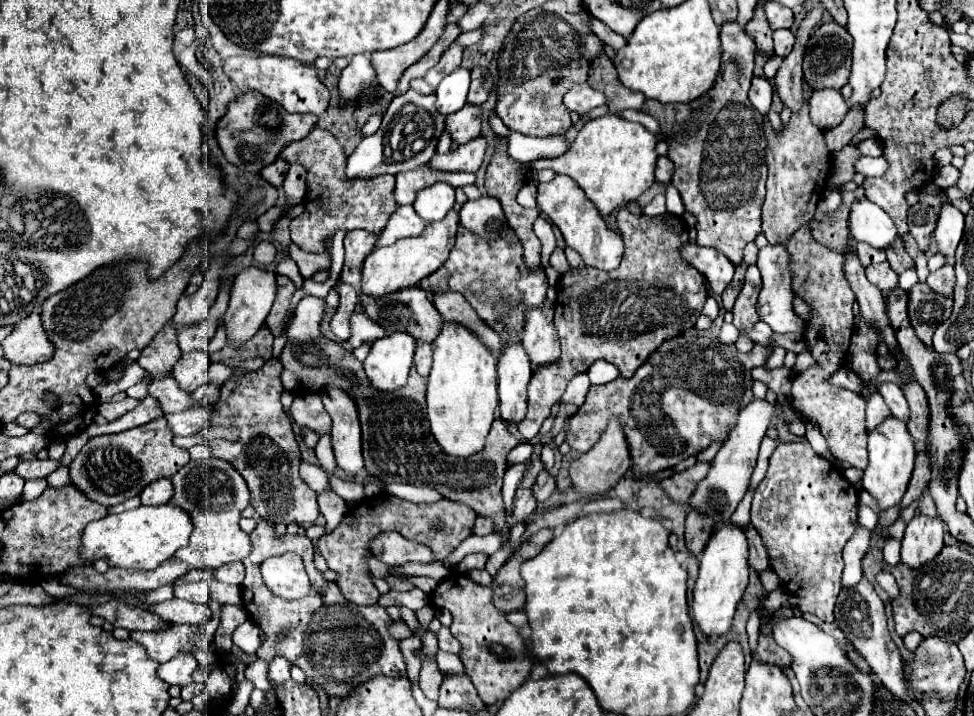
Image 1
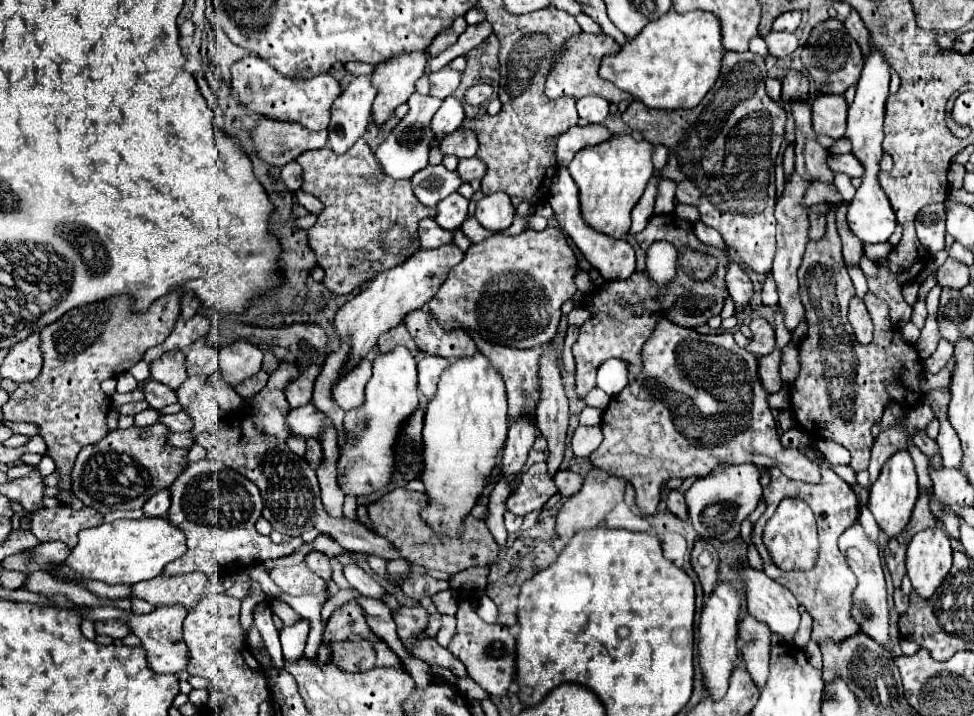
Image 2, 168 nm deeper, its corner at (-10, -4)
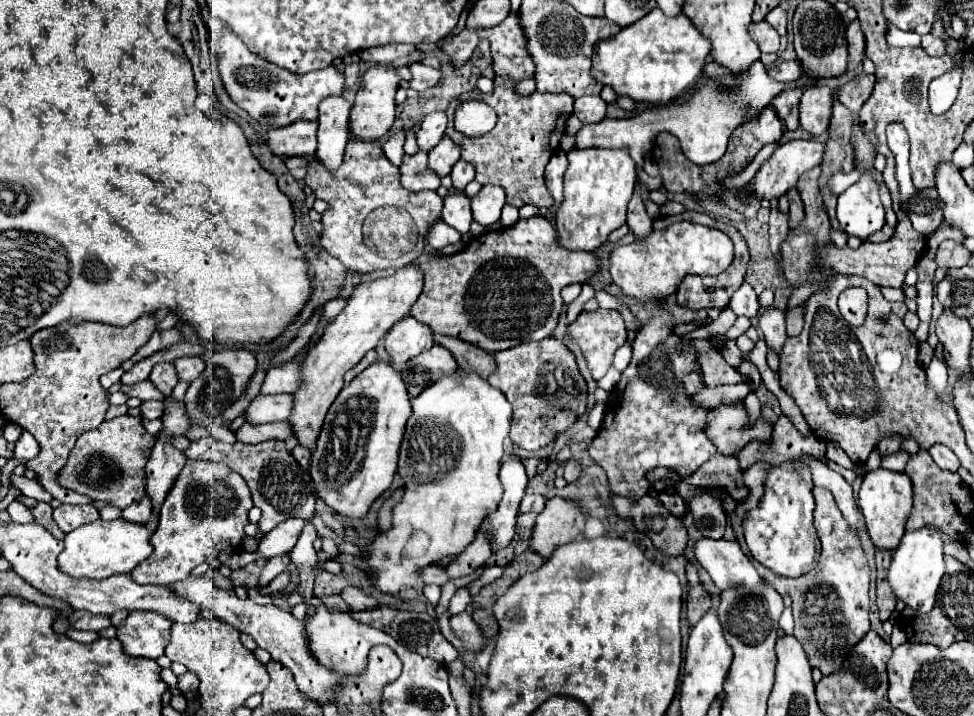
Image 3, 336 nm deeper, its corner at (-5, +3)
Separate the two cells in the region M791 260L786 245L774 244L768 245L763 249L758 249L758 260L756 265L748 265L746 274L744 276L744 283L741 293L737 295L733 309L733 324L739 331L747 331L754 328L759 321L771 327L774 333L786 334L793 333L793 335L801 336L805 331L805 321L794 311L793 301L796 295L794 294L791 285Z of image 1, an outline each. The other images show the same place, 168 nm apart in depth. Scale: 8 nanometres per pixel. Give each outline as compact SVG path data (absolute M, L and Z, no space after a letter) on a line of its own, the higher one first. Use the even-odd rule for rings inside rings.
M774 244L768 245L763 249L758 249L758 260L756 265L759 267L759 271L762 277L762 287L759 292L758 301L757 301L757 315L760 318L760 321L765 322L765 324L771 327L774 333L777 334L786 334L793 333L793 335L801 336L803 331L805 331L805 321L794 311L793 301L796 295L794 294L792 285L791 285L791 260L787 250L786 245Z
M748 265L741 293L737 295L733 309L733 324L739 331L754 328L760 321L757 301L762 287L762 277L757 265Z

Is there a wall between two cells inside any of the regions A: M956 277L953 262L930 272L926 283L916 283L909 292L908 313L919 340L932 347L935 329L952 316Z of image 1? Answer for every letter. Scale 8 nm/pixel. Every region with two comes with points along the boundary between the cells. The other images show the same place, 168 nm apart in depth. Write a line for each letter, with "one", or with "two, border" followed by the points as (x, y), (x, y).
A: two, border (925, 284), (936, 292), (951, 297)

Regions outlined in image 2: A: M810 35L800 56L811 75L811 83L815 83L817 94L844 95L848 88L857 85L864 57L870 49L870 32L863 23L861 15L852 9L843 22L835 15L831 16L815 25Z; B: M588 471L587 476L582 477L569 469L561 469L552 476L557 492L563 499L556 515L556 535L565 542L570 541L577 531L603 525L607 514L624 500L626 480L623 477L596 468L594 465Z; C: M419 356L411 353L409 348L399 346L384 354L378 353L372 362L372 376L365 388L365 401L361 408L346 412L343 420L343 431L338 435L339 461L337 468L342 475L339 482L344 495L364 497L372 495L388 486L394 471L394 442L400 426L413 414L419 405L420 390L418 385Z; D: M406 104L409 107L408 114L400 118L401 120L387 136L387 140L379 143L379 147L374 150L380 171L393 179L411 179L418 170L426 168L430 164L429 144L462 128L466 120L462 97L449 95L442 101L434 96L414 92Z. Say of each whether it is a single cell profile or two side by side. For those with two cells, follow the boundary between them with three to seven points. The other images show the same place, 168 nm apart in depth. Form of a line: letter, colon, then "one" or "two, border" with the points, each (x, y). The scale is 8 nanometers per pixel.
A: two, border (843, 22), (842, 24), (846, 32), (858, 44), (864, 56)
B: two, border (584, 477), (581, 487), (573, 495), (563, 500)
C: one
D: two, border (442, 101), (430, 119), (431, 132), (436, 138)

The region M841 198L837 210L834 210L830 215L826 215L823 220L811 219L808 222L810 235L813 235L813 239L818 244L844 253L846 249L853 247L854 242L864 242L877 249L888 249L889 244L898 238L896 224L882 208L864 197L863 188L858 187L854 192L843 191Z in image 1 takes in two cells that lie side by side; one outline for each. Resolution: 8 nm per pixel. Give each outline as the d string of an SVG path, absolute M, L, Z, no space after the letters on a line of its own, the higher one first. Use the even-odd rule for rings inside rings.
M863 188L841 193L841 203L837 210L830 215L826 215L823 220L811 219L808 222L810 235L818 244L823 244L827 248L833 248L844 253L849 247L853 247L853 239L849 235L849 211L854 200L864 197Z
M867 197L853 201L848 227L853 242L864 242L877 249L888 249L889 244L898 238L896 224L891 217Z

